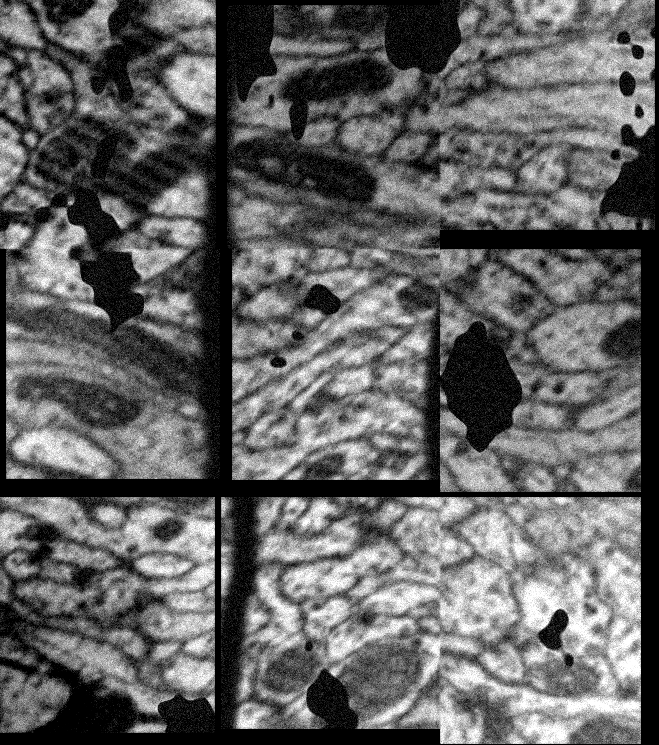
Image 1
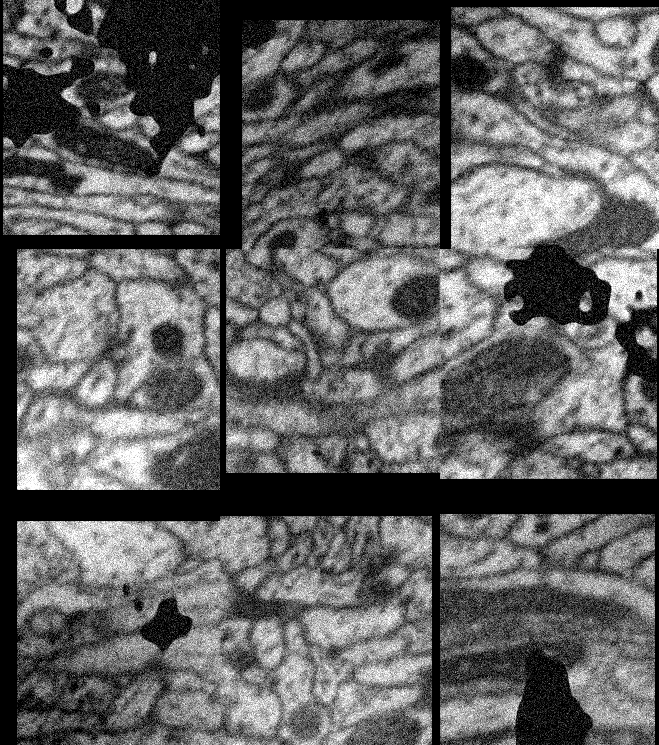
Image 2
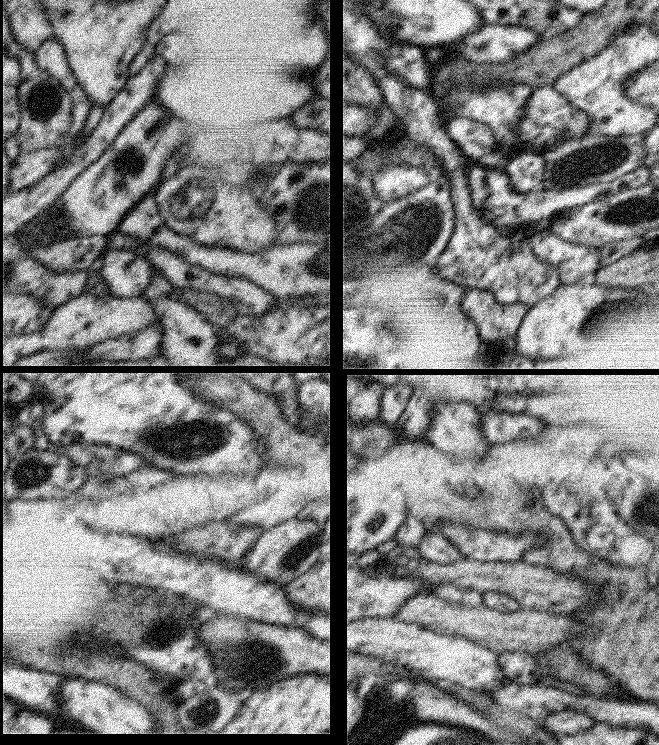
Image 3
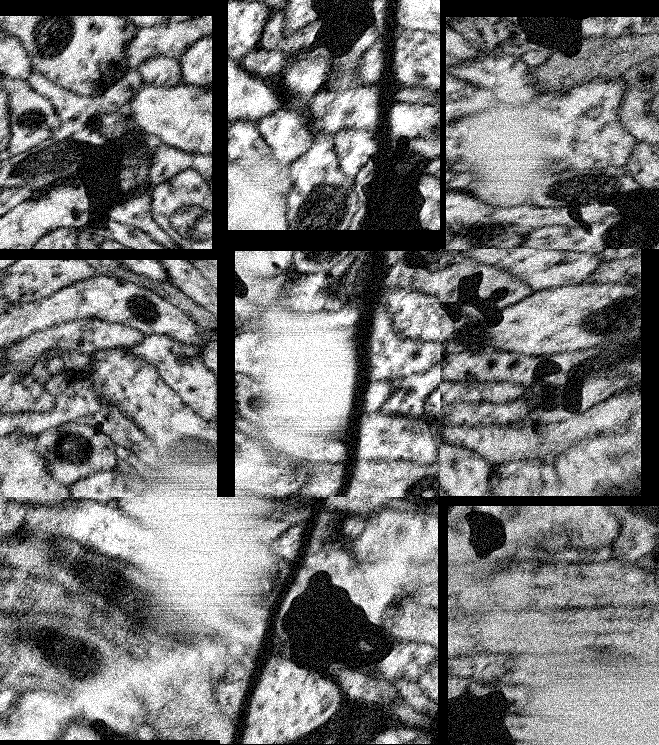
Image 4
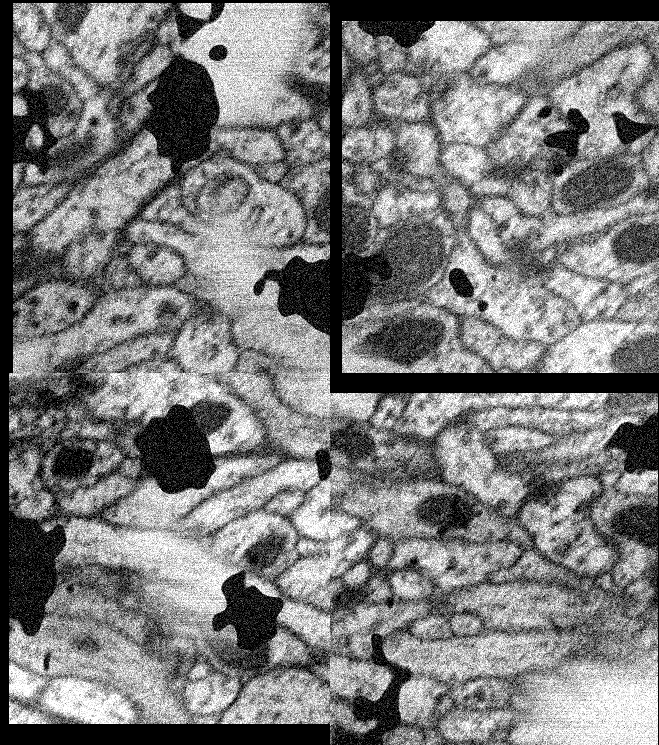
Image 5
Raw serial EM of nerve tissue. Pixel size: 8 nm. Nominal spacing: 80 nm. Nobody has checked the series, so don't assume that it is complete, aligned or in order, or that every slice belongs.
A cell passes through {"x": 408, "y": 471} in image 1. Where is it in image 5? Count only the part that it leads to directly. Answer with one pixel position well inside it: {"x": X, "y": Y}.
{"x": 89, "y": 501}

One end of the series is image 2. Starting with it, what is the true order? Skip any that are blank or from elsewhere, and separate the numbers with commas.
2, 1, 4, 5, 3

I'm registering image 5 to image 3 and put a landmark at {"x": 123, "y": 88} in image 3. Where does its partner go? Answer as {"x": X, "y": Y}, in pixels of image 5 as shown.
{"x": 139, "y": 89}

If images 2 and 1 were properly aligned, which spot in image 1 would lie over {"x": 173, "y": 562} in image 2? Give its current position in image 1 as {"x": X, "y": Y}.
{"x": 586, "y": 12}

